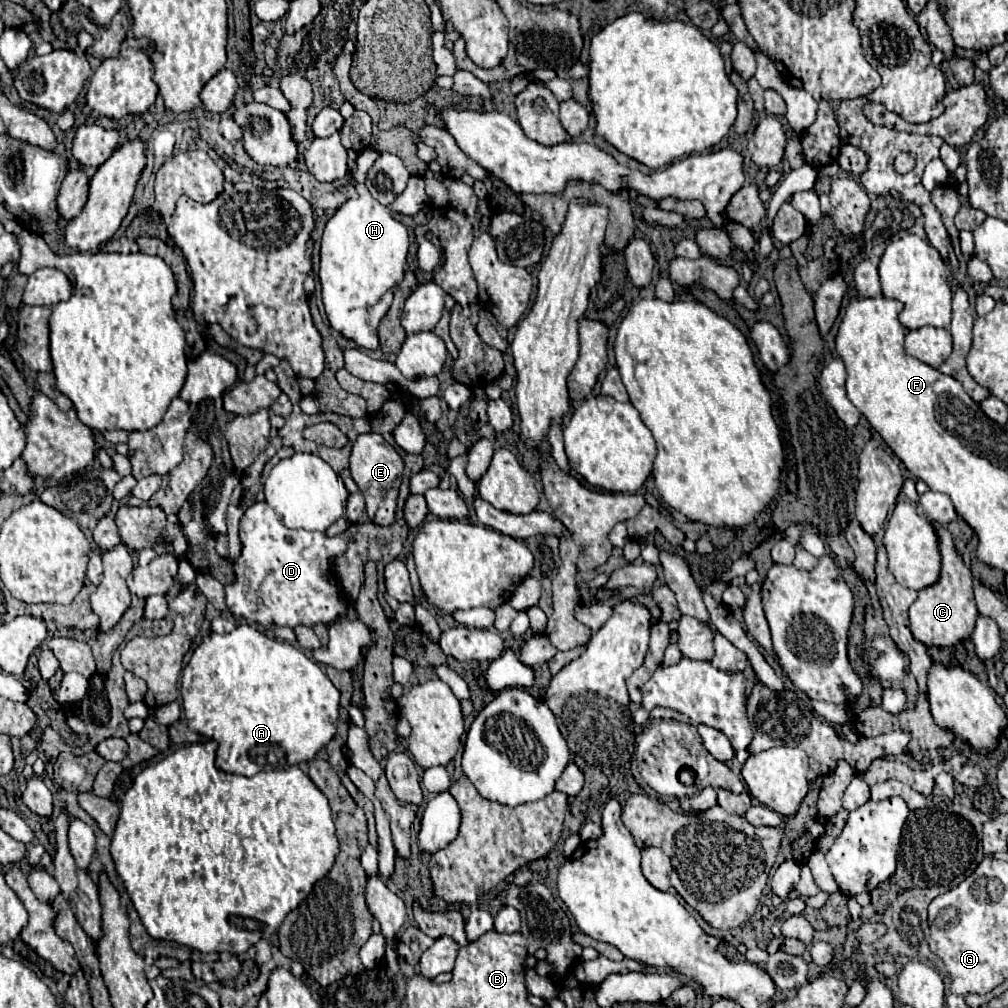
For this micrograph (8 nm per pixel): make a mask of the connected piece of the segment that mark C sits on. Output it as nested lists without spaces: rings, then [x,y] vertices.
[[[937,524],[935,528],[939,534],[939,550],[943,556],[941,578],[937,584],[919,590],[917,600],[909,608],[911,632],[925,646],[955,646],[957,642],[963,642],[971,636],[975,628],[975,620],[979,616],[973,600],[973,576],[971,570],[963,564],[961,556],[957,556],[951,532],[941,524]]]

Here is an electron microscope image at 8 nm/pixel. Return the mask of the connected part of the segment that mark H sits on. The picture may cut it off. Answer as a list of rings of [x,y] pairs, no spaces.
[[[365,148],[357,158],[355,188],[357,196],[349,198],[327,222],[321,240],[321,296],[331,328],[347,340],[367,350],[377,350],[377,326],[393,302],[393,290],[403,280],[405,258],[409,252],[407,228],[389,214],[365,188],[367,168],[379,158],[379,152]]]

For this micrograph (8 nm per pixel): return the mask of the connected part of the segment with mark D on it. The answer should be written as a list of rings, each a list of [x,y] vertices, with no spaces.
[[[257,502],[245,510],[239,536],[243,550],[233,564],[235,582],[225,588],[227,608],[237,618],[261,626],[275,622],[289,628],[299,624],[311,628],[315,624],[331,624],[347,610],[347,602],[339,596],[341,586],[329,562],[333,556],[345,552],[347,538],[343,534],[327,538],[323,532],[291,530],[283,526],[267,502]]]

